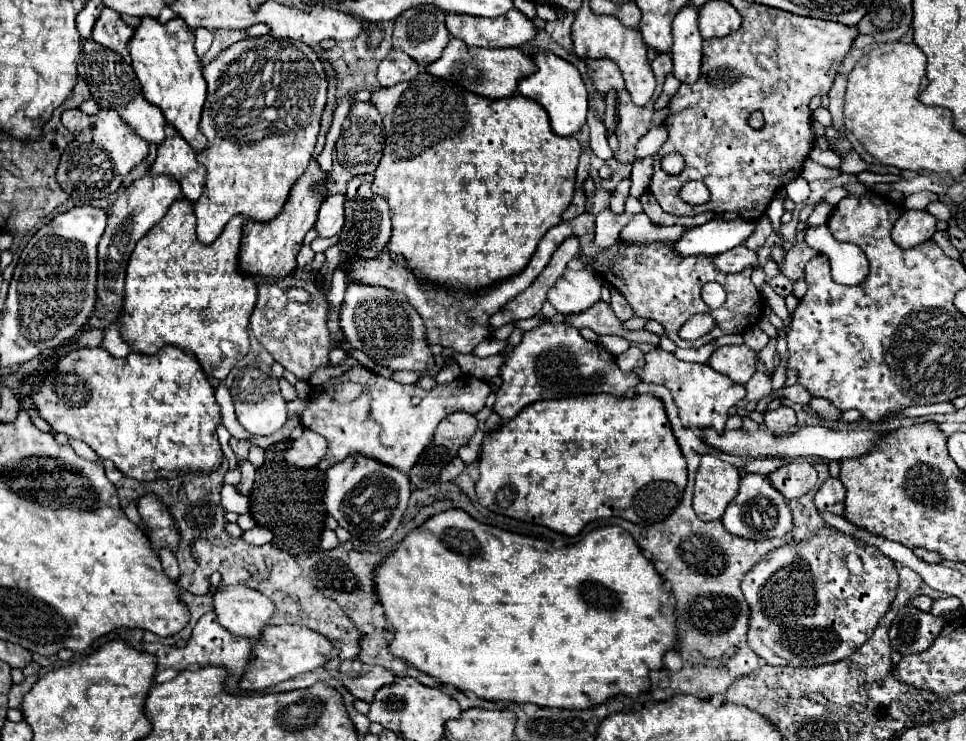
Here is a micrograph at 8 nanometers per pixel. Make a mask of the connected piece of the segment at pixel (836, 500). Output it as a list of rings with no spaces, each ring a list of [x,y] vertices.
[[[828,478],[814,496],[814,504],[820,512],[830,512],[836,516],[844,516],[844,498],[846,490],[836,478]]]

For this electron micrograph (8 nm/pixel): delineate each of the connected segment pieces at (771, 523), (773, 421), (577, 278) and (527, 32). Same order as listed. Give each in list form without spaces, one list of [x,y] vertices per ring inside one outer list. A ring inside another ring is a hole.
[[[744,474],[736,502],[732,502],[732,506],[728,506],[728,510],[724,512],[722,524],[730,534],[738,538],[750,538],[750,540],[784,538],[788,532],[792,532],[792,514],[786,498],[772,486],[768,476]]]
[[[780,406],[776,410],[770,410],[764,414],[764,426],[774,434],[774,436],[782,436],[794,430],[798,418],[796,412],[788,406]]]
[[[566,268],[564,274],[554,282],[548,290],[548,302],[560,312],[580,312],[600,300],[600,276],[588,270],[570,270]]]
[[[512,8],[508,14],[496,18],[480,18],[470,14],[446,14],[446,28],[452,36],[464,40],[468,46],[484,48],[514,48],[530,42],[536,28],[530,18]]]

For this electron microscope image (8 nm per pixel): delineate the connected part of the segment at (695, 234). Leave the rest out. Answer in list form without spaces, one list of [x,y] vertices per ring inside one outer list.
[[[714,218],[702,226],[686,228],[680,240],[668,244],[682,258],[696,254],[716,256],[726,250],[732,250],[734,246],[740,246],[742,242],[746,242],[746,238],[752,232],[754,232],[754,222],[744,222],[742,218],[730,222]]]

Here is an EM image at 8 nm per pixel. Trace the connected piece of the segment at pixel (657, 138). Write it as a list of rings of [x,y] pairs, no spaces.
[[[664,125],[653,127],[644,138],[640,138],[636,144],[636,159],[652,156],[660,150],[660,146],[666,142],[668,133]]]

